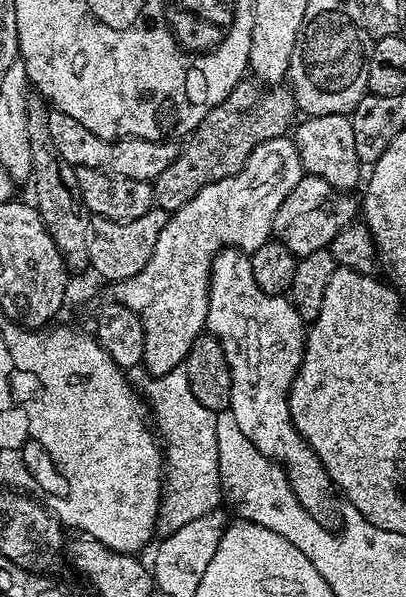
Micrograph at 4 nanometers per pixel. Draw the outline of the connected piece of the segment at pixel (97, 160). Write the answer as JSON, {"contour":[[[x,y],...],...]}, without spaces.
{"contour":[[[50,109],[47,129],[51,131],[51,140],[55,140],[55,148],[59,156],[68,166],[74,168],[95,168],[105,174],[111,174],[114,178],[126,178],[127,180],[143,180],[152,182],[157,179],[159,172],[167,168],[177,159],[179,146],[176,141],[152,142],[146,138],[119,138],[110,141],[108,138],[100,138],[91,133],[79,120],[67,116],[67,112],[59,112]]]}

